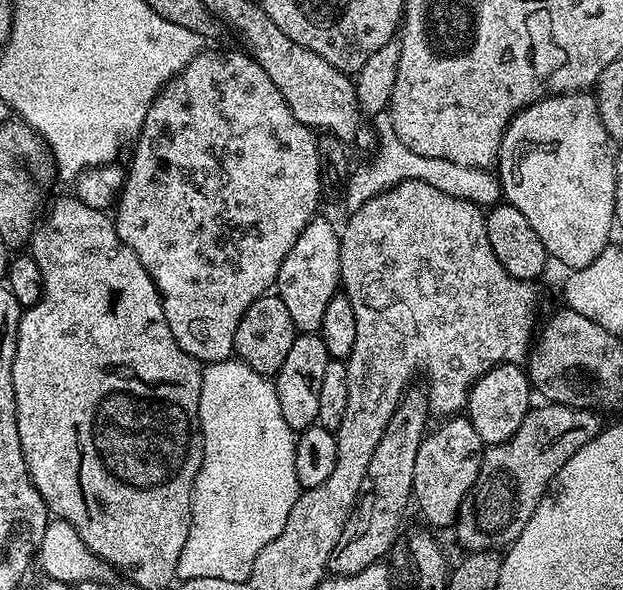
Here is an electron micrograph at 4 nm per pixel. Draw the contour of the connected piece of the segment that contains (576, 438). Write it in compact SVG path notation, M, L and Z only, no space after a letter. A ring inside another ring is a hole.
M550 402L540 405L540 408L535 406L528 411L521 426L517 426L517 434L510 436L505 442L490 445L483 453L477 478L463 499L463 505L459 507L459 515L453 525L453 533L467 547L468 553L503 550L512 544L521 534L521 530L525 530L529 518L533 518L541 498L548 492L551 481L563 469L565 462L569 462L569 458L573 458L573 454L577 454L581 446L598 436L605 427L604 421L599 421L598 414L591 412L590 407L570 408L568 404Z

